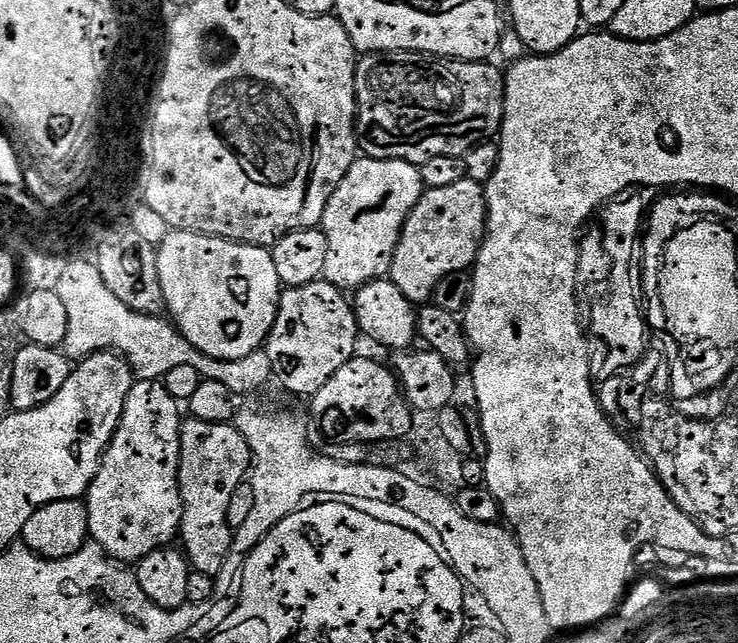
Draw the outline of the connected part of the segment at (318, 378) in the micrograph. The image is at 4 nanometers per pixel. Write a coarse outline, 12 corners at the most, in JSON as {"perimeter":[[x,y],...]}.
{"perimeter":[[321,278],[284,288],[275,383],[316,395],[357,355],[356,310]]}

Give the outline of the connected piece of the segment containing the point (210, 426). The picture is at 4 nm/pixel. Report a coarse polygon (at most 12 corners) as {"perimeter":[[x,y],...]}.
{"perimeter":[[181,423],[178,540],[217,577],[252,452],[232,424]]}

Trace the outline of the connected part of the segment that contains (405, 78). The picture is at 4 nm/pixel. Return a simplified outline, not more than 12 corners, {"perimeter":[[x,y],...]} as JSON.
{"perimeter":[[356,61],[367,159],[463,157],[504,125],[492,62]]}

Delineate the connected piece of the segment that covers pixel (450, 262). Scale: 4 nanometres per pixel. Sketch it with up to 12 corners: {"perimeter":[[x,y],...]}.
{"perimeter":[[485,185],[427,189],[390,279],[413,305],[475,265]]}

